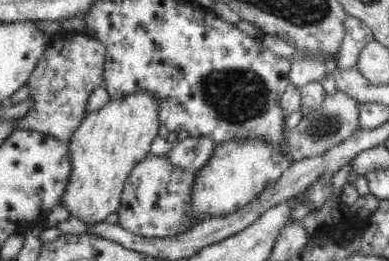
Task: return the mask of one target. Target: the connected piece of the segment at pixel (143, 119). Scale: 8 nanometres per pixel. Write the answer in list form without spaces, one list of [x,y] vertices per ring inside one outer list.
[[[144,91],[110,100],[97,112],[85,116],[67,143],[72,167],[67,186],[60,196],[60,205],[69,211],[70,216],[75,216],[86,223],[95,223],[105,221],[109,214],[118,212],[121,193],[132,168],[150,155],[150,146],[160,126],[158,115],[160,108],[159,101],[152,94]]]

